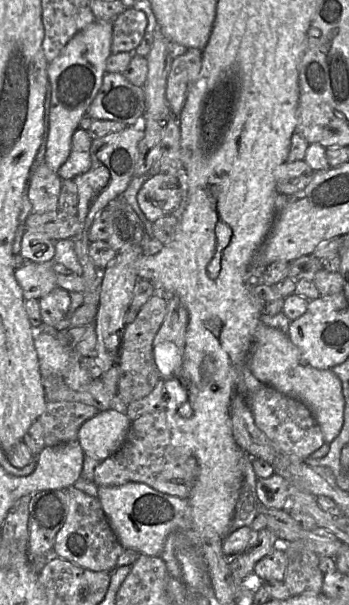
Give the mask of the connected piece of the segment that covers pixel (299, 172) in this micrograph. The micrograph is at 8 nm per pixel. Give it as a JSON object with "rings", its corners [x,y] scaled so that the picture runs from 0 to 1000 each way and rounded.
{"rings":[[[874,264],[817,268],[788,283],[797,322],[831,324],[868,314],[897,296],[903,284]]]}

